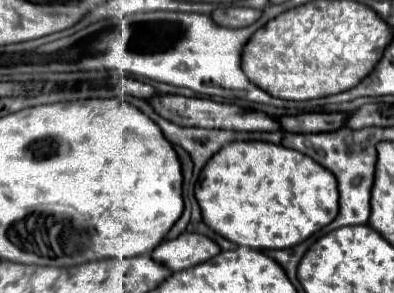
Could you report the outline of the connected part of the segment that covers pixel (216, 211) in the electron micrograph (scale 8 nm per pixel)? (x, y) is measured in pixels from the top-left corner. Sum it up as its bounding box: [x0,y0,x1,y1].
[196,141,338,249]

